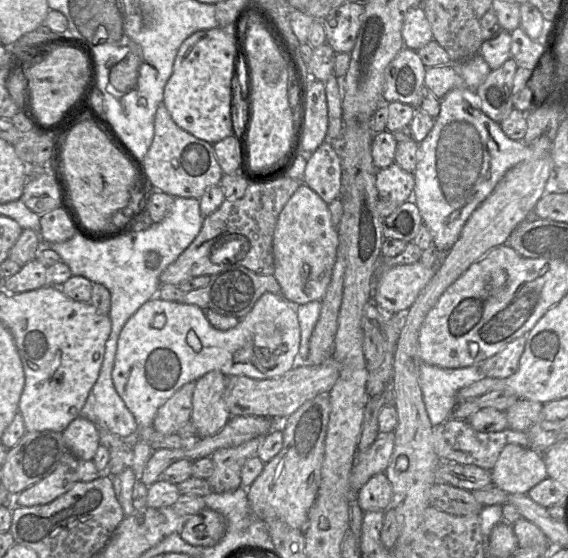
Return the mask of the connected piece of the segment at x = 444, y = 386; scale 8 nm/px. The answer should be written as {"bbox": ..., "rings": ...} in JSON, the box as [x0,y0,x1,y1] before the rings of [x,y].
{"bbox":[419,363,484,427],"rings":[[[422,363],[419,384],[433,427],[451,418],[460,389],[484,377],[480,365],[449,369]]]}

